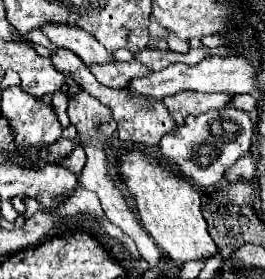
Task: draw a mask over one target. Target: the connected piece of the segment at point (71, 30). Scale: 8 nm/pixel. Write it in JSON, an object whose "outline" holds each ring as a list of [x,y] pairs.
{"outline":[[[43,24],[39,28],[53,44],[75,52],[85,64],[93,62],[113,62],[113,56],[99,44],[95,36],[89,36],[83,28],[71,24]]]}

